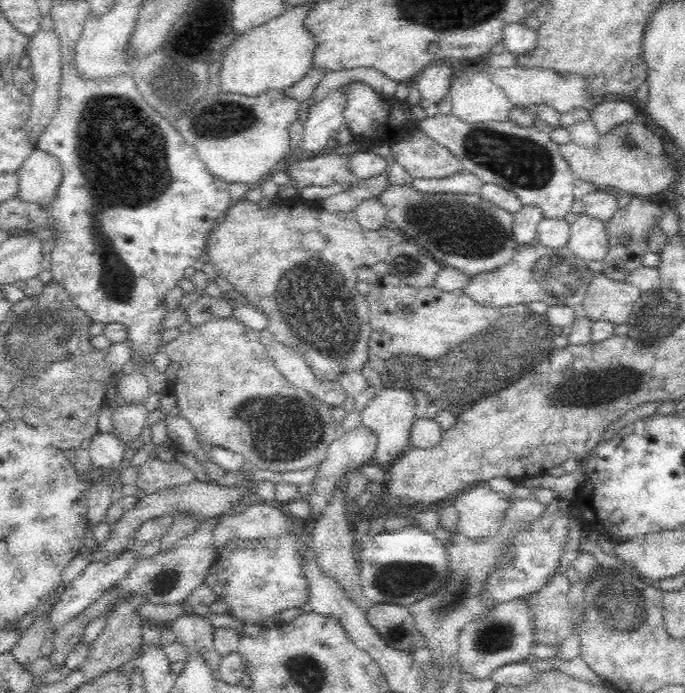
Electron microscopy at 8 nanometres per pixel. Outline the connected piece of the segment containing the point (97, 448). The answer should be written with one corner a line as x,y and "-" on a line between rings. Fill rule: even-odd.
96,433
91,438
89,455
92,462
100,467
120,468
126,461
124,445
114,433

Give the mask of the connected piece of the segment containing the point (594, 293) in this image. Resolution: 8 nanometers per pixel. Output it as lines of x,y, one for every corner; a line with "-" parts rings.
598,273
591,276
581,306
586,311
587,321
606,321
616,326
623,324
630,316
634,303
639,299
641,293
638,287
626,281
610,280
606,275

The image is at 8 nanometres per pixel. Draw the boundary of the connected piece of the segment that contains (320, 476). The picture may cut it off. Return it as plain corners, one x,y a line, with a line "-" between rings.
362,424
359,428
340,434
337,439
334,439
329,446
328,452
324,457
324,460
320,462
316,474
314,474
314,480
310,483
312,486
312,492
308,492
303,496
303,500
308,502
310,506
310,512
318,514
322,512
328,502
332,500
332,494
336,490
338,484
343,484
346,480
346,474
348,472
356,471
356,468
360,468
362,465
366,465
372,462
373,454
376,448
375,436

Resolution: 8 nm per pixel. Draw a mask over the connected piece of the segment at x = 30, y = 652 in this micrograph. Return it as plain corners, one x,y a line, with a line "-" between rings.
42,614
33,622
32,626
18,640
15,648
12,648
12,656
25,670
29,670
31,665
40,657
42,644
46,641
45,633
49,626
47,625
48,615

